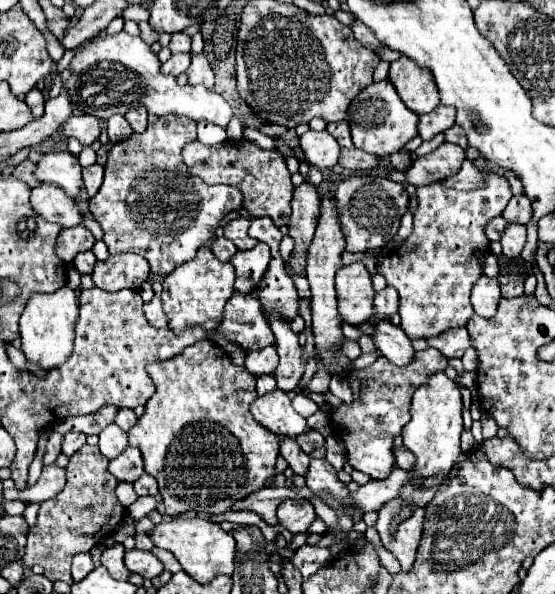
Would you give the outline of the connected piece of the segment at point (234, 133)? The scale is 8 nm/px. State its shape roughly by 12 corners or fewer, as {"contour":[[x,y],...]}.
{"contour":[[234,117],[226,129],[228,140],[243,139],[243,124]]}

